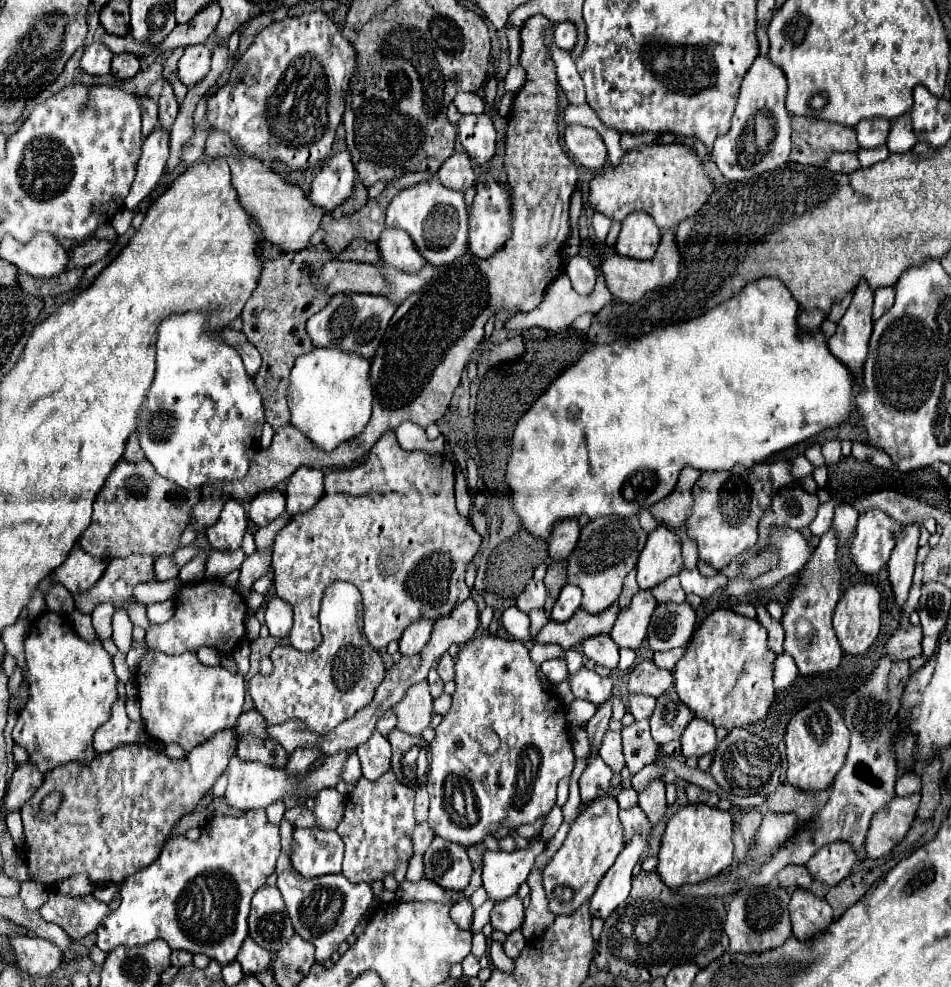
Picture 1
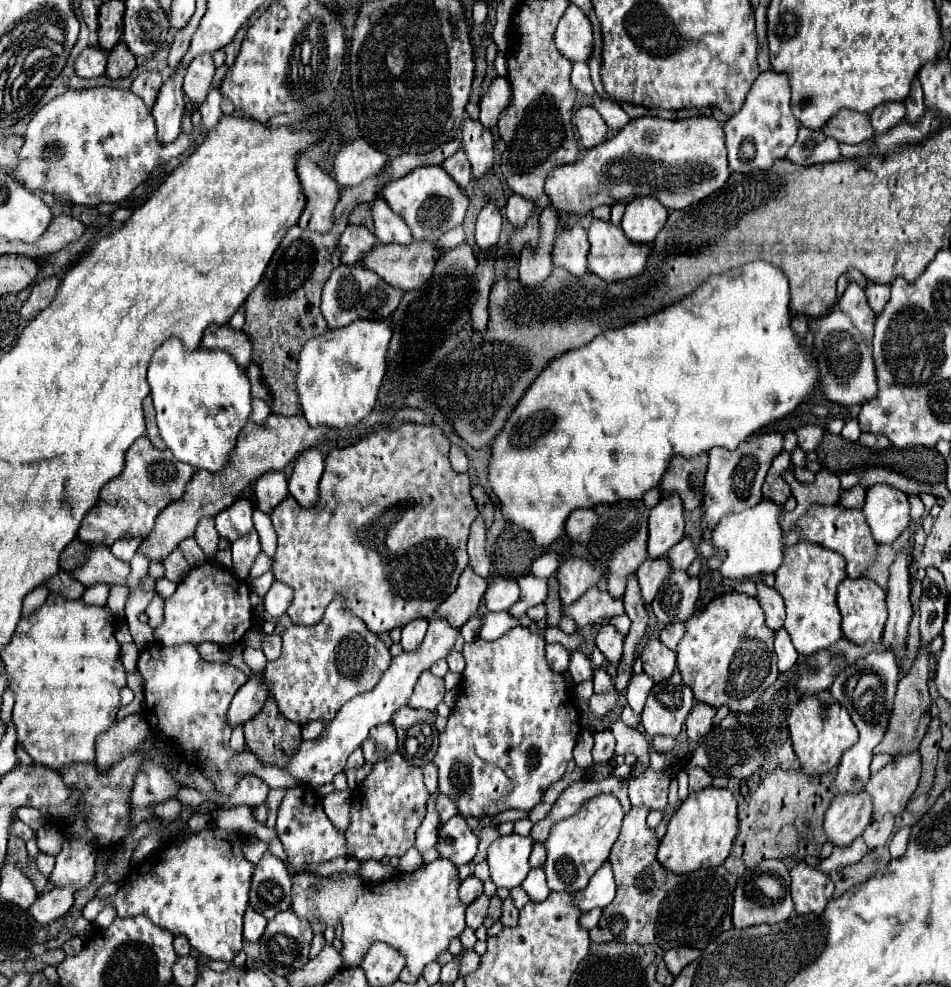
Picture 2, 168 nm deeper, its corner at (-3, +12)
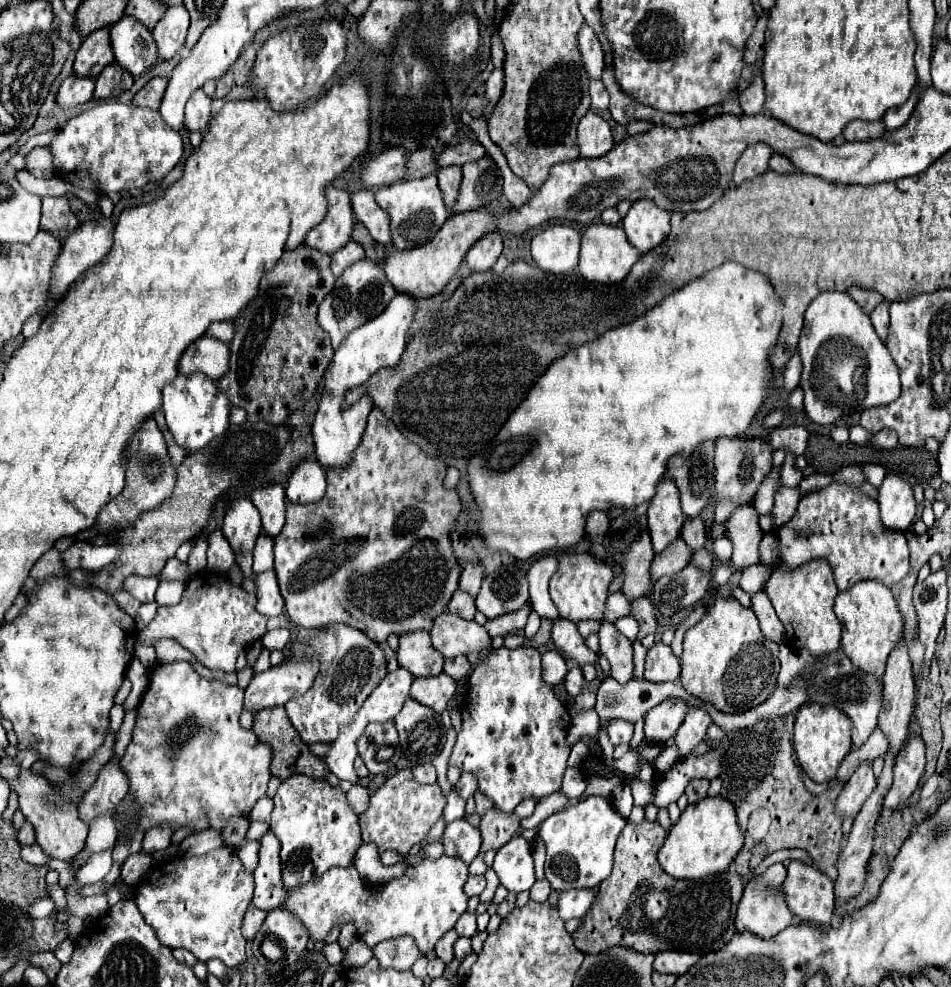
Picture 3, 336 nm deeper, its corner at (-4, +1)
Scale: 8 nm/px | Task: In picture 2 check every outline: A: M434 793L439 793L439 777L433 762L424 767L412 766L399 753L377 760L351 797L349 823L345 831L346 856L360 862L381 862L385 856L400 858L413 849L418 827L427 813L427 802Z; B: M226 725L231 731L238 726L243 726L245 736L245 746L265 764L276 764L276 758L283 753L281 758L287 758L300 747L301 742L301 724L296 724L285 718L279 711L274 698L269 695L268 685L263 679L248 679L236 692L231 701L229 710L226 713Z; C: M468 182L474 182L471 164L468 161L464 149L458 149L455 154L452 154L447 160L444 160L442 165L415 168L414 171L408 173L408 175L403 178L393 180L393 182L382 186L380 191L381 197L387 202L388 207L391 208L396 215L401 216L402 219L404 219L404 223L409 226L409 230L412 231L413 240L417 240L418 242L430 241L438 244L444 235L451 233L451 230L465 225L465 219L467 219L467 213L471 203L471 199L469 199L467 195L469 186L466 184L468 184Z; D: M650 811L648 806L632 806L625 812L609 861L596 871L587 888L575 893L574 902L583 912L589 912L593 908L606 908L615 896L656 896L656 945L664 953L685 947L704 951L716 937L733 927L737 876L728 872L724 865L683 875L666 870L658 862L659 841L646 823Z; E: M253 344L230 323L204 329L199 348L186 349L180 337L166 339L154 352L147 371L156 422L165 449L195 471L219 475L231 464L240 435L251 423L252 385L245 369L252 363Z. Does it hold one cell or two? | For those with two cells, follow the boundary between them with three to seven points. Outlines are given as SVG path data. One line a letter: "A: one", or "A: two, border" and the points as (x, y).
A: two, border (423, 767), (423, 786), (431, 794)
B: two, border (269, 695), (265, 699), (263, 706), (243, 727)
C: two, border (441, 165), (453, 179), (466, 190)
D: two, border (610, 860), (614, 870), (616, 895)
E: two, border (200, 346), (226, 349), (244, 369)

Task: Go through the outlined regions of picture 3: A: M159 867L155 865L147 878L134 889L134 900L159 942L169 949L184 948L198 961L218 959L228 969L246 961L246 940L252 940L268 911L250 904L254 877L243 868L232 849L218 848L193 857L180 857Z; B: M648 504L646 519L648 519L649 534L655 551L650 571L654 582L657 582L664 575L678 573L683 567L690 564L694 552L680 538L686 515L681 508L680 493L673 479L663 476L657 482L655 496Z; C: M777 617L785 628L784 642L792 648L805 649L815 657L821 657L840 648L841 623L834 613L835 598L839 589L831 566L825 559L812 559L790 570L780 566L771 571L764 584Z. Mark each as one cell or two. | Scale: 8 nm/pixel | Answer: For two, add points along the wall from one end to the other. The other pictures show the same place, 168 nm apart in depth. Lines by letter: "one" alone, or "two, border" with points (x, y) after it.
A: two, border (250, 904), (241, 920), (241, 931), (245, 940)
B: two, border (679, 538), (675, 538), (659, 553), (655, 554)
C: one

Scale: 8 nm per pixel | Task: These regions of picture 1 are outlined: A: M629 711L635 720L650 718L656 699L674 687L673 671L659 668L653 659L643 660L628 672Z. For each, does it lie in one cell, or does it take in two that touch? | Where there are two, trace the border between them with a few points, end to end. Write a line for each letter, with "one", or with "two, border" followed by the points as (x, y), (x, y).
A: two, border (628, 692), (640, 692), (651, 695), (655, 699)

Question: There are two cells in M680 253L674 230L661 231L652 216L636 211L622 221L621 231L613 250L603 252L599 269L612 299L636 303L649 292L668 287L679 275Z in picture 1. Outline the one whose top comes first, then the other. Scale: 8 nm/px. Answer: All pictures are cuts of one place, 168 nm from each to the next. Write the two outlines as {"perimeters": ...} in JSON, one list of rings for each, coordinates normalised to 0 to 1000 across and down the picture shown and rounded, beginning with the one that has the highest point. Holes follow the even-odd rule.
{"perimeters":[[[[669,214],[654,224],[653,234],[645,253],[648,257],[668,263],[687,261],[696,241],[696,234],[686,219]]],[[[709,233],[696,234],[696,241],[687,261],[682,263],[668,263],[648,257],[634,255],[630,273],[636,283],[637,290],[644,303],[658,307],[669,307],[681,299],[682,296],[702,291],[714,279],[715,256],[710,246]]]]}

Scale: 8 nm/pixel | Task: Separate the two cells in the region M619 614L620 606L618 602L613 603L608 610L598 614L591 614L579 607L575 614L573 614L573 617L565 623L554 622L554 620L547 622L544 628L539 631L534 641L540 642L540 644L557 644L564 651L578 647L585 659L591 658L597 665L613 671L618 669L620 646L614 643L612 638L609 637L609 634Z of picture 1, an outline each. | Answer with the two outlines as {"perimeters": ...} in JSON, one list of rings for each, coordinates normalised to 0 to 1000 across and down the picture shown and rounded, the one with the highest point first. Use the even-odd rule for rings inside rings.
{"perimeters":[[[[650,610],[629,622],[621,622],[609,615],[603,625],[594,631],[583,630],[583,628],[575,630],[562,649],[568,652],[586,652],[593,660],[604,658],[609,656],[613,648],[623,644],[640,643],[651,622]]],[[[630,642],[613,648],[608,657],[615,668],[621,667],[628,674],[645,680],[650,678],[651,656],[640,643]]]]}

